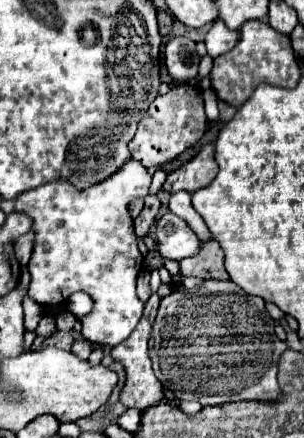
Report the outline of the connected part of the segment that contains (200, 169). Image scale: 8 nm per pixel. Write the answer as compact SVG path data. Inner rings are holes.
M207 142L197 156L193 156L189 162L185 162L181 168L173 170L165 184L163 190L167 192L177 192L177 190L187 190L195 192L203 186L207 186L215 176L217 176L217 162L215 162L215 150L213 142Z

